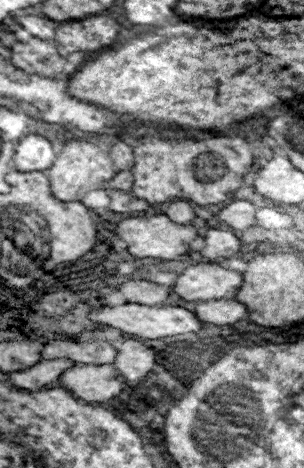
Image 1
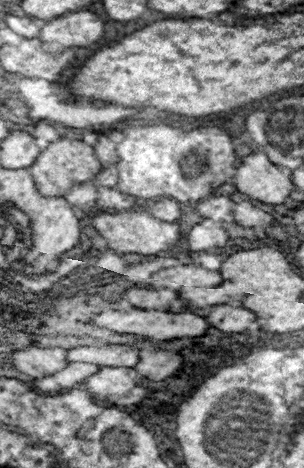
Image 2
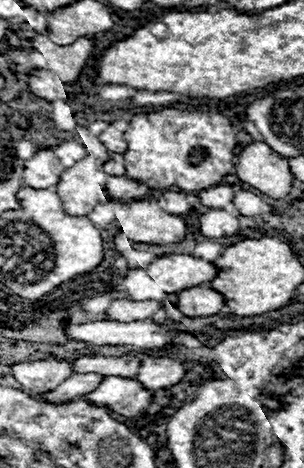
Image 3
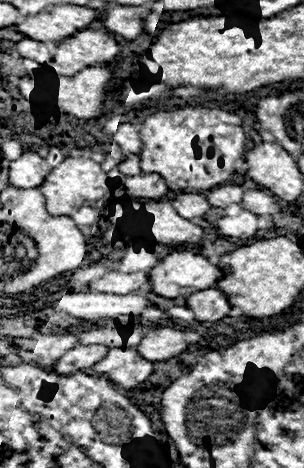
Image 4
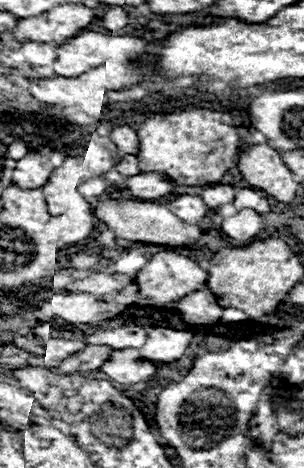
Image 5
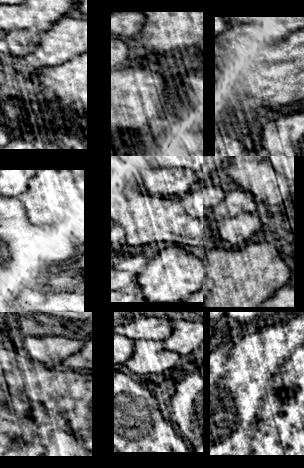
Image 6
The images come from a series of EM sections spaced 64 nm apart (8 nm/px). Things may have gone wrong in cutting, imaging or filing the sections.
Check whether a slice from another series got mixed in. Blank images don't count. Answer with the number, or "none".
none

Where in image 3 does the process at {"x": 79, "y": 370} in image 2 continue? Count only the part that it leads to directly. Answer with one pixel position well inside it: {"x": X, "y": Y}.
{"x": 78, "y": 386}

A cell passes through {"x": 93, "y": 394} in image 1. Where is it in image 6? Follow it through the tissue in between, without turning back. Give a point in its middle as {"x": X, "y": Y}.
{"x": 149, "y": 357}

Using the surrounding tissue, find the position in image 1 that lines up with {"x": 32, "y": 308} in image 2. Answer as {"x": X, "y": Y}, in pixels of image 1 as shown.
{"x": 16, "y": 304}

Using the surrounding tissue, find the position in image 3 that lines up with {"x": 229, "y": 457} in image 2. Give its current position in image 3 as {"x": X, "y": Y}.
{"x": 222, "y": 467}

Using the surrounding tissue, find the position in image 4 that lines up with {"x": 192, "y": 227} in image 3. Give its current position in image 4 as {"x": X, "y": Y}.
{"x": 207, "y": 227}

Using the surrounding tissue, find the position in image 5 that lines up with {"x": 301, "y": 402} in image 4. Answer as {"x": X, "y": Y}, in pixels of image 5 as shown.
{"x": 298, "y": 403}

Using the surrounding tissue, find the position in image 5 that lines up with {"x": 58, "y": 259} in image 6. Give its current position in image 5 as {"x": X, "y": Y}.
{"x": 75, "y": 240}

